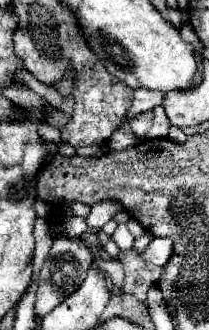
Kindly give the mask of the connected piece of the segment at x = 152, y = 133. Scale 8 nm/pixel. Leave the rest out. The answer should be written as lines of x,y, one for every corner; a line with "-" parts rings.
162,106
154,108
154,122
152,122
152,128
148,130
148,134
144,138
166,138
168,136
168,130
170,130
170,122
168,122
168,116
166,116
166,110

